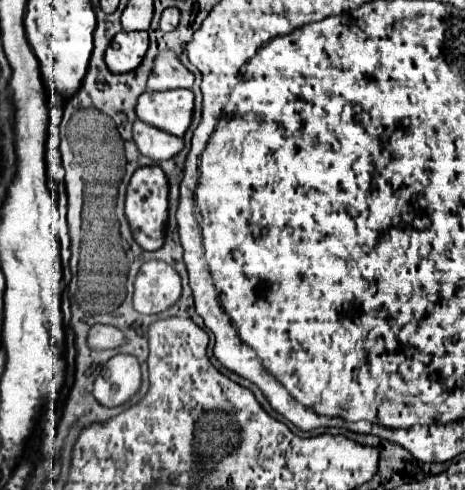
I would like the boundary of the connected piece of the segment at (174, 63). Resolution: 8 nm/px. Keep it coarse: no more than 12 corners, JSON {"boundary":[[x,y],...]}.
{"boundary":[[171,51],[155,59],[153,91],[191,89],[193,73]]}

